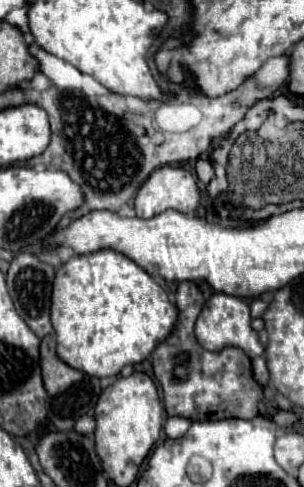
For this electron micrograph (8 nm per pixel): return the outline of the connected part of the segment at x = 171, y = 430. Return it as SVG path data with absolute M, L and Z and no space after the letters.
M169 417L165 423L165 433L169 439L179 439L183 437L191 427L191 421L185 417Z

